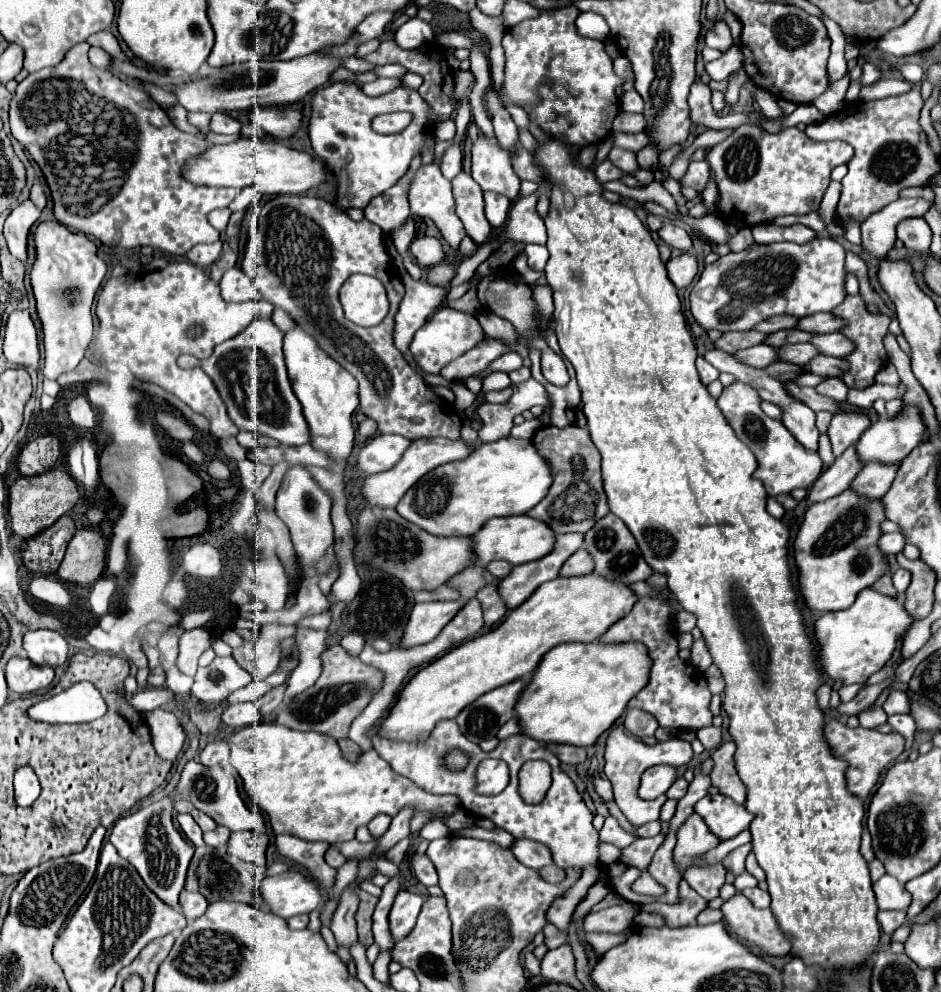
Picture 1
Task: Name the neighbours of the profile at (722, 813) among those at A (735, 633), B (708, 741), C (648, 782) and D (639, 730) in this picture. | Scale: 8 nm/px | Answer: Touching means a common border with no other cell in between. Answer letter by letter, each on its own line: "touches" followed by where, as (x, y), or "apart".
A: touches (750, 812)
B: apart
C: apart
D: apart

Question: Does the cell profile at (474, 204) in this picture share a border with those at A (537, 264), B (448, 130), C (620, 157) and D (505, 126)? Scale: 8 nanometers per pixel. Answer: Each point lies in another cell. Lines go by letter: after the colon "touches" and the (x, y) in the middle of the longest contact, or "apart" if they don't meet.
A: apart
B: apart
C: apart
D: apart

